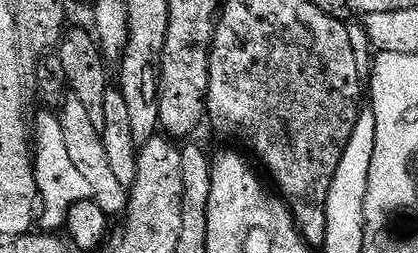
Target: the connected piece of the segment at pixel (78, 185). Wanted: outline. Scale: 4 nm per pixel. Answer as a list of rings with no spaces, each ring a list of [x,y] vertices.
[[[41,111],[37,117],[37,137],[35,133],[35,156],[33,157],[33,174],[37,184],[40,214],[39,225],[44,232],[56,234],[64,230],[67,211],[75,207],[75,203],[83,203],[91,198],[91,186],[83,179],[80,171],[75,171],[66,150],[62,128],[58,114],[53,111]]]

